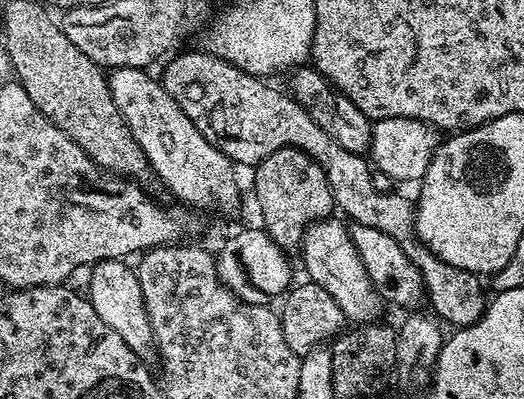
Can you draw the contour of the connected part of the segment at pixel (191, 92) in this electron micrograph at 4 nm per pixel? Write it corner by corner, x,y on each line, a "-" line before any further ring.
207,50
183,51
173,54
163,64
164,75
161,75
160,82
210,145
217,147
233,164
248,169
255,168
257,163
270,157
270,153
283,147
294,146
305,151
319,167
324,168
326,181
330,181
333,204
339,210
341,207
352,223
370,225
370,229
378,229
386,233
386,237
394,237
394,241
402,245
402,253
418,265
427,306
432,306
429,307
431,314
437,320
453,323
451,326
459,329
480,319
486,306
481,276
446,265
446,261
430,253
428,246
416,236
415,202
404,195
396,195
395,190
374,189
373,168
365,156
342,149
342,145
338,145
326,129
320,128
318,121
314,121
314,117
310,117
310,113
306,113
306,109
287,90
279,91
261,76
246,73

